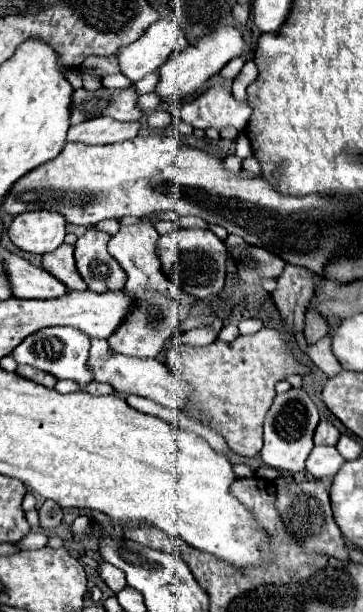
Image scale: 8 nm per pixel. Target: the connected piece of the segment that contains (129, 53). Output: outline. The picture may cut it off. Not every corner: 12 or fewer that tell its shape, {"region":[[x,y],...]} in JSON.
{"region":[[160,19],[118,51],[136,83],[188,45],[174,21]]}

